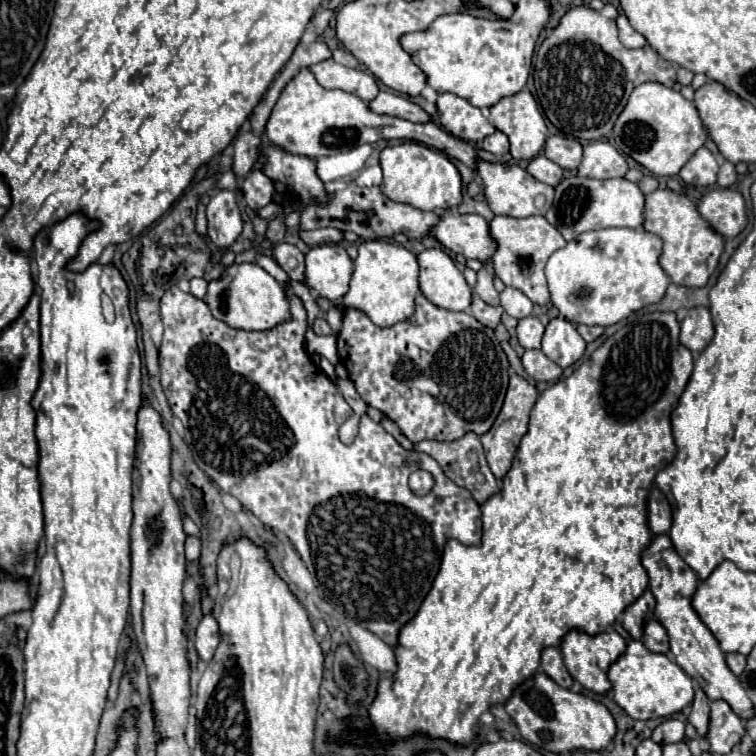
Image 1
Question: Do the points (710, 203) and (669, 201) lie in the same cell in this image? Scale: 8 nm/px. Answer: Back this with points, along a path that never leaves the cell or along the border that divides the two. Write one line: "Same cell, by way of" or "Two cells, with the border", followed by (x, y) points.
Two cells, with the border (697, 203), (701, 216), (711, 223), (712, 229), (715, 229), (716, 233), (722, 234), (726, 239)

